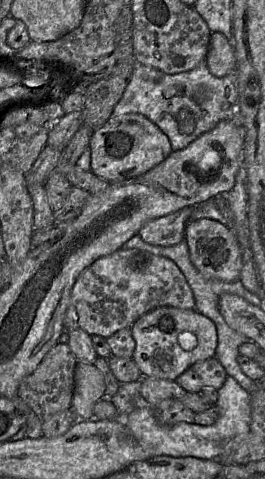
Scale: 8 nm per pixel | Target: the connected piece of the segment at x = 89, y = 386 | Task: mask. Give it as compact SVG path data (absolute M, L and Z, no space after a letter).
M78 362L74 381L73 412L80 420L92 419L95 404L105 397L103 374L93 363Z

